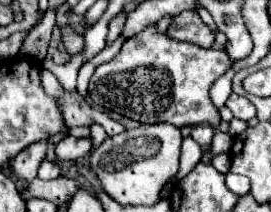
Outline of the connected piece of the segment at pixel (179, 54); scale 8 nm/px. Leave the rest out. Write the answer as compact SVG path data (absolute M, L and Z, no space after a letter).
M147 27L139 35L127 39L115 59L109 63L103 63L95 69L93 77L89 79L89 97L95 105L103 109L111 109L115 113L121 113L125 117L131 117L139 123L171 123L175 127L185 125L199 125L207 123L217 129L219 125L219 111L211 103L209 89L217 77L221 77L231 67L231 61L227 53L221 49L203 49L199 45L187 43L187 41L175 41L167 37L167 33L157 33L155 27Z

